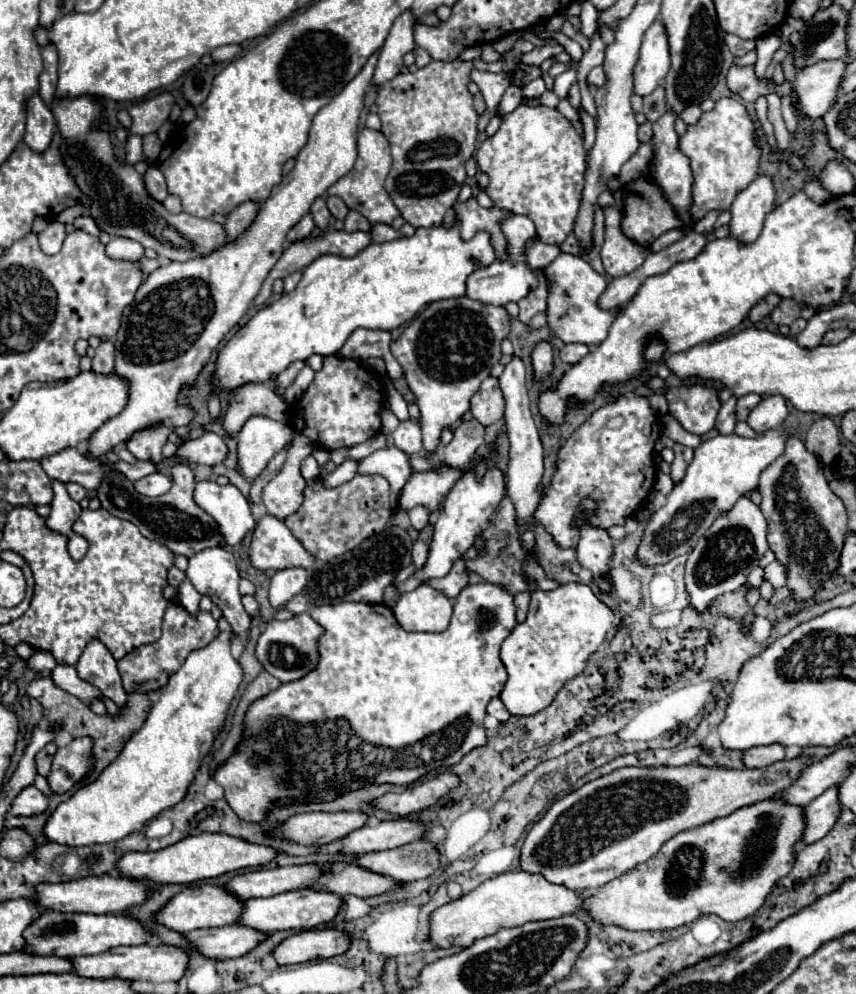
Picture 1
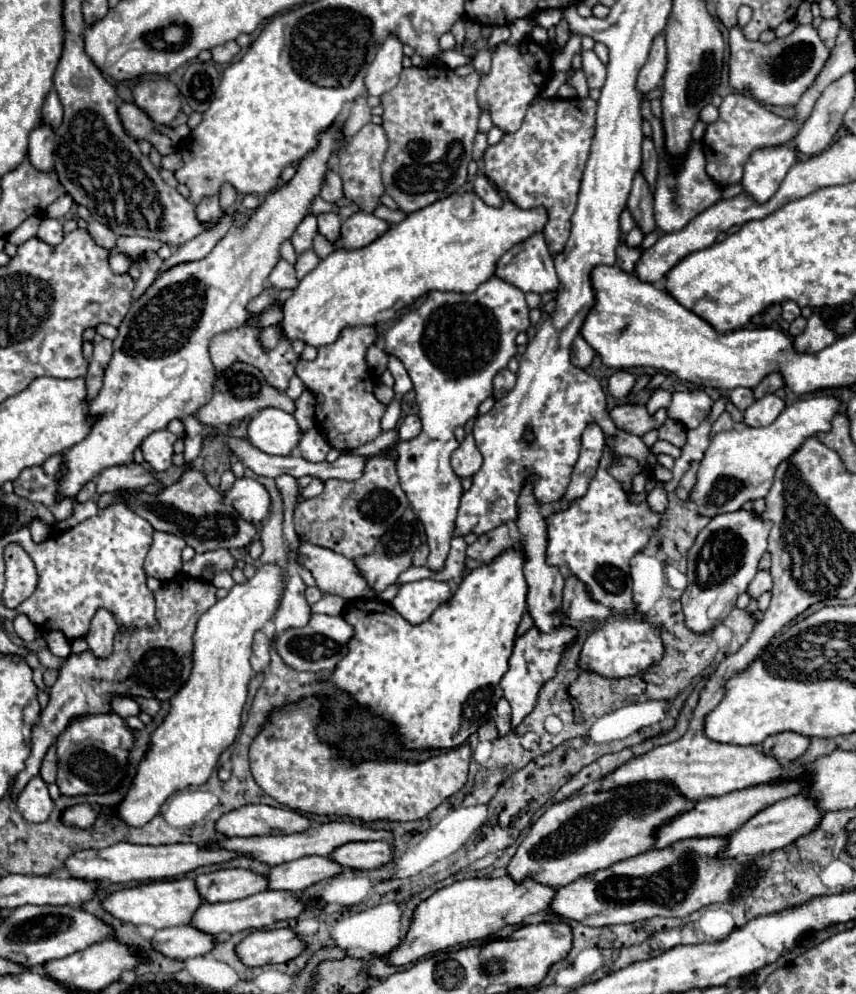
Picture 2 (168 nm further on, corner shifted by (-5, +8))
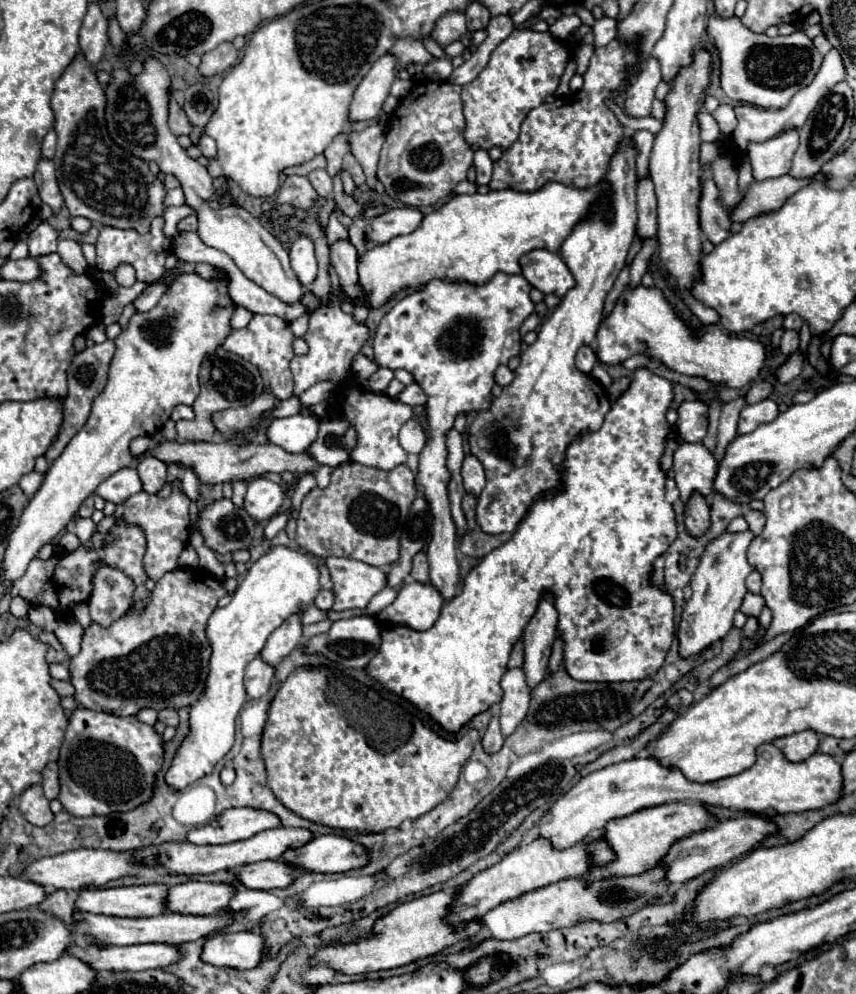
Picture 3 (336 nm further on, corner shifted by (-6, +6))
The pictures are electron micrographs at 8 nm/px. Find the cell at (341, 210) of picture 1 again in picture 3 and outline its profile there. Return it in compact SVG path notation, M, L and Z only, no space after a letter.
M323 169L311 171L307 175L307 179L311 181L311 185L315 187L315 191L317 191L317 195L321 199L327 199L327 197L333 195L333 179L331 179L331 175L327 171L323 171Z

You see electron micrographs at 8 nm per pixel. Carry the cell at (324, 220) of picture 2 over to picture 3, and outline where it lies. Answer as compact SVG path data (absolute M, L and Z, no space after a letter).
M337 239L329 245L331 265L335 267L341 287L349 297L359 297L361 287L357 285L357 249L347 239Z

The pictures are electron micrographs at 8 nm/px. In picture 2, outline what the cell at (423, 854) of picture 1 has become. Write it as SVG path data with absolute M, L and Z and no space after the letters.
M352 841L340 845L330 859L342 867L370 871L390 863L392 847L388 841Z

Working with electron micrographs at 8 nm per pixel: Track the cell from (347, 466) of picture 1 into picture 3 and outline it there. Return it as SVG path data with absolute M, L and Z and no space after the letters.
M291 511L275 515L275 517L267 523L267 527L265 527L265 539L273 539L281 529L285 529L285 525L287 525L289 517L291 517Z

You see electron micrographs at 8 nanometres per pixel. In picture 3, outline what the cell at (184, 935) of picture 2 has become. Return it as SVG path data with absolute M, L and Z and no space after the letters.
M141 943L127 947L105 947L97 949L91 945L89 949L81 949L79 945L71 945L67 953L79 957L89 963L95 971L113 969L113 971L143 971L143 969L165 969L177 961L181 961L181 951L171 943Z

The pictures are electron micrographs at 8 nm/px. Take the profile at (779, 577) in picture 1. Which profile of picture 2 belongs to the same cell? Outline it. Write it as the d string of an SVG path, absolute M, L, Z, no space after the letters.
M758 571L758 575L752 579L752 583L748 585L748 595L752 599L758 599L764 591L772 589L772 577L768 571Z

